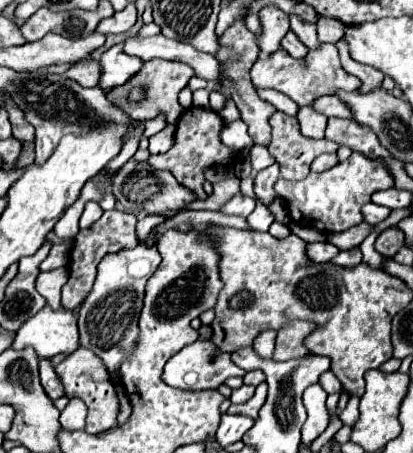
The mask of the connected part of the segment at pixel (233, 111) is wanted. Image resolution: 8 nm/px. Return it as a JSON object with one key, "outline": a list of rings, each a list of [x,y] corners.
{"outline":[[[227,99],[227,101],[225,101],[225,107],[223,107],[221,111],[217,111],[217,113],[221,113],[221,117],[223,117],[225,123],[229,123],[229,121],[239,121],[239,119],[241,119],[241,113],[239,113],[237,105],[233,103],[233,99]]]}

